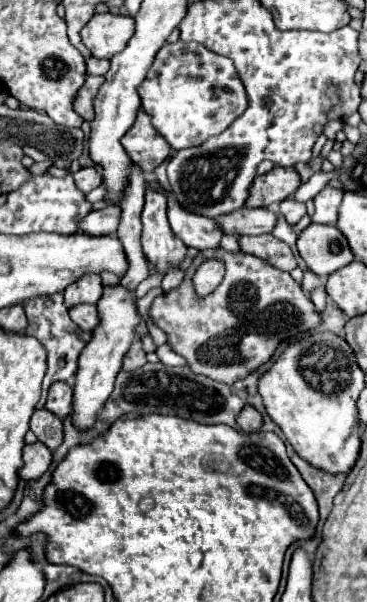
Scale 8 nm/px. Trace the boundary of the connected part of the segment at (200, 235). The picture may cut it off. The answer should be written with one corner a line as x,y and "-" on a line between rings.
165,193
169,199
169,223
173,233
187,245
187,247
195,247
199,251
205,249
219,249
223,231
221,227
217,227
217,223
213,219
195,215
195,213
187,213
183,207
179,207
179,203

